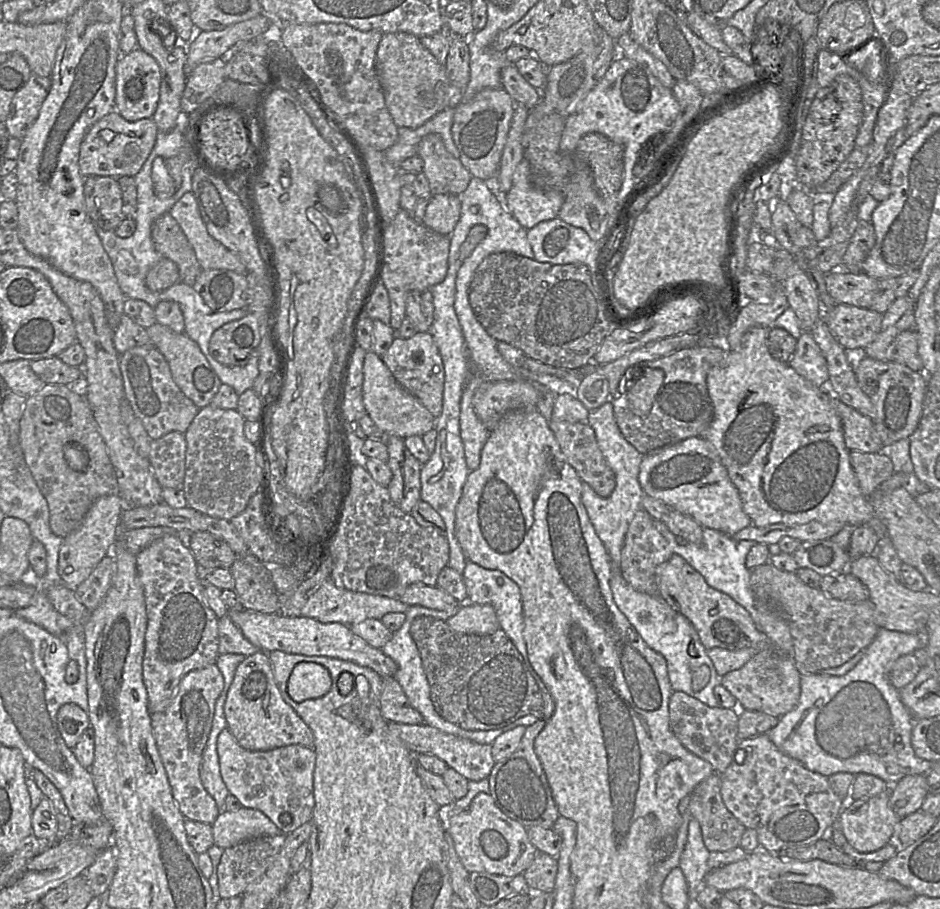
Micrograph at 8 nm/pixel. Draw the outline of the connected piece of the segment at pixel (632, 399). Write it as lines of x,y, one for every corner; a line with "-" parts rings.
646,370
626,393
627,406
630,411
640,417
648,415
663,380
662,370

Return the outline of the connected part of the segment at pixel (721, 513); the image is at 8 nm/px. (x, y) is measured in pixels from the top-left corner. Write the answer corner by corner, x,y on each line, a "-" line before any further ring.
691,437
644,455
639,471
644,495
664,502
670,509
690,516
703,528
728,535
751,526
741,498
713,445
702,437

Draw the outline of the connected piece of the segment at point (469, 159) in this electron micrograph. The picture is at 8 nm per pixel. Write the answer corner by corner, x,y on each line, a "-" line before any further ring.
503,87
485,88
470,100
463,100
454,109
452,140
458,152
458,159
472,177
486,181
496,173
510,128
514,102

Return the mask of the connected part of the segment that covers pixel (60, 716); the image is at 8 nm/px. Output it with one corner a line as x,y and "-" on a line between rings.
74,703
61,706
57,712
56,720
62,739
72,750
84,731
90,728
88,713

